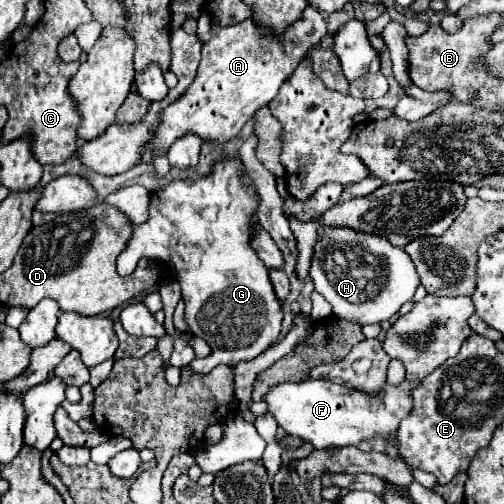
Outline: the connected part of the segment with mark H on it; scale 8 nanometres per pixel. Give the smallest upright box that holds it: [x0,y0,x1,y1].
[309,228,419,324]

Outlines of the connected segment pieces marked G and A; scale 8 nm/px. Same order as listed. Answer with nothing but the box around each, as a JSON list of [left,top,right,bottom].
[[117,160,283,374],[141,6,327,156]]

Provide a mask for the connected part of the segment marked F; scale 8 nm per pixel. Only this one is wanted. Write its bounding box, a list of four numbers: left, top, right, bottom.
[263,380,419,448]

